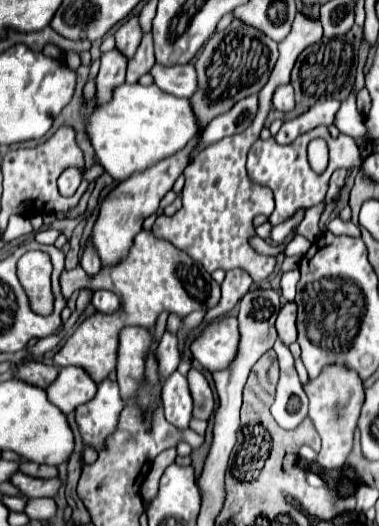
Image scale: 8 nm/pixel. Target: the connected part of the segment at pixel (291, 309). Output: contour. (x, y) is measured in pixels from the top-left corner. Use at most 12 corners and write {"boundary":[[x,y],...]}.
{"boundary":[[287,302],[277,316],[277,332],[285,346],[297,340],[297,306]]}

